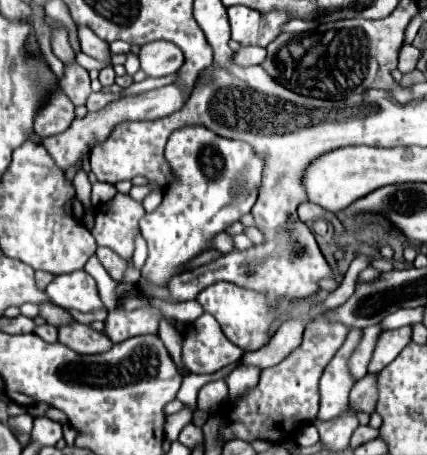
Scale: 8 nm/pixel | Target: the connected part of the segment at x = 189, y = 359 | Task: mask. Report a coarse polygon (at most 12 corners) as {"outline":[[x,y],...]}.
{"outline":[[216,318],[186,324],[182,362],[194,374],[236,364]]}

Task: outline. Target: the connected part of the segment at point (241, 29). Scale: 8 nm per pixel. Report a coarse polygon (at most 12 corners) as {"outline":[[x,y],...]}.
{"outline":[[230,6],[232,40],[268,46],[288,20],[284,12],[260,14]]}

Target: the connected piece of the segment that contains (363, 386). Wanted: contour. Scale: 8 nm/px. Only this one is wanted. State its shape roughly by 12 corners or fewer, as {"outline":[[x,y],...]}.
{"outline":[[366,374],[352,386],[349,403],[354,410],[375,411],[376,374]]}

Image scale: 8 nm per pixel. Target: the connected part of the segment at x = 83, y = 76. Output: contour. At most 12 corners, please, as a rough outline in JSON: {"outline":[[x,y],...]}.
{"outline":[[76,62],[64,64],[62,92],[80,106],[90,90],[88,70]]}

